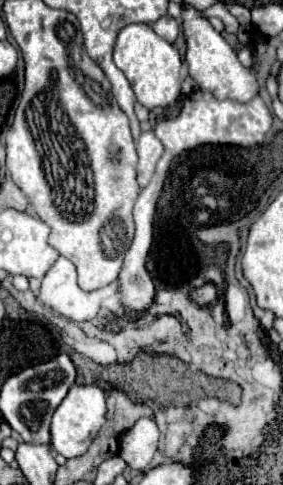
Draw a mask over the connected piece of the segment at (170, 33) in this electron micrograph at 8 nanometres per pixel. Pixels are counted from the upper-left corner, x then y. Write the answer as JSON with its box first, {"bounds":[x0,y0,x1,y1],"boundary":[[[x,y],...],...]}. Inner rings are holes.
{"bounds":[151,16,179,42],"boundary":[[[163,16],[163,18],[159,18],[157,22],[153,22],[151,24],[151,28],[161,36],[161,38],[165,38],[167,42],[175,42],[177,40],[177,36],[179,36],[179,22],[175,20],[175,18],[171,18],[171,16]]]}

